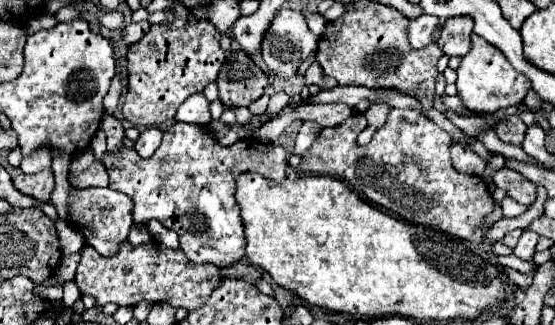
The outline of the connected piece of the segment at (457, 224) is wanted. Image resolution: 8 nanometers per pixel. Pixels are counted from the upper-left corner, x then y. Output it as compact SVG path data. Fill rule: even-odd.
M392 107L384 127L376 131L368 145L360 147L356 137L366 125L368 121L358 119L354 113L342 125L324 127L308 153L302 155L300 169L304 173L332 175L348 181L374 205L404 217L408 223L428 225L452 237L480 243L486 231L480 223L488 213L492 213L494 201L490 199L482 179L454 169L450 157L450 135L418 109Z

